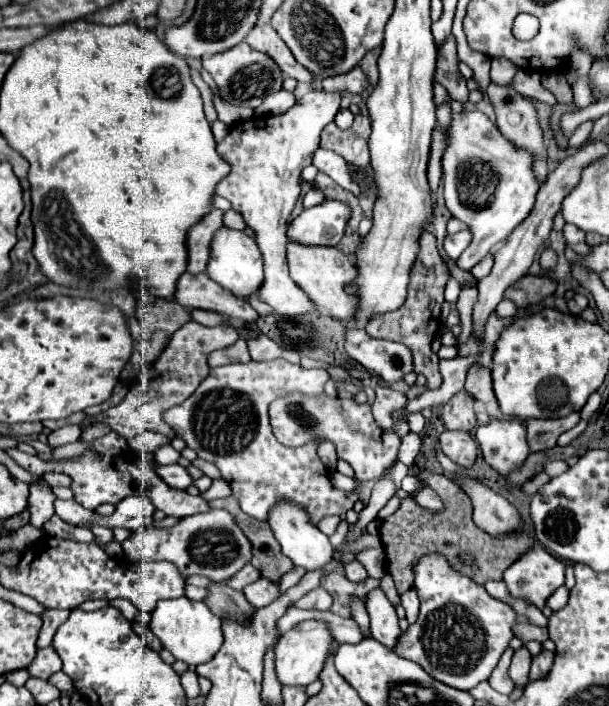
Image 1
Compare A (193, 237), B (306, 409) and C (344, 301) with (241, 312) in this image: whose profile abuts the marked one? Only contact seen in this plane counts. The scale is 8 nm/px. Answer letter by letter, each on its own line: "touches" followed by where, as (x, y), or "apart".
A: touches (194, 273)
B: apart
C: apart

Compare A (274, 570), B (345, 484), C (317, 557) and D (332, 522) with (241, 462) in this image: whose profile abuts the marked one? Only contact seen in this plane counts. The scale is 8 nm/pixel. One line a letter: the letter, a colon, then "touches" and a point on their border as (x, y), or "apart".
A: touches (245, 511)
B: touches (337, 488)
C: touches (296, 505)
D: touches (328, 515)

